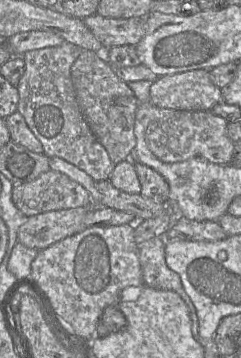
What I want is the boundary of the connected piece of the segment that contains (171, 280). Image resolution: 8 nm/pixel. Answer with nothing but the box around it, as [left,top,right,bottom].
[138,237,200,342]

